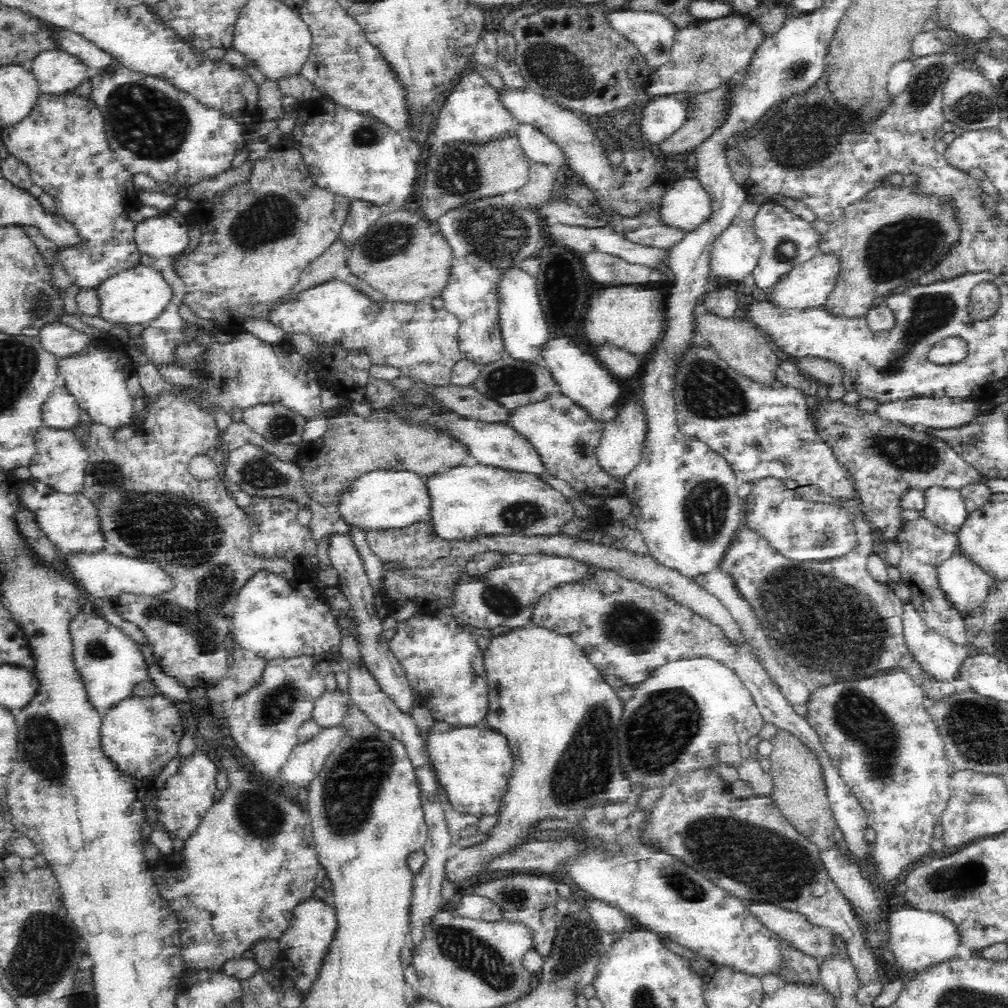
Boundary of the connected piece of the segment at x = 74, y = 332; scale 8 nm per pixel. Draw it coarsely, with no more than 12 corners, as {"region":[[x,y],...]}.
{"region":[[48,321],[36,338],[56,356],[78,352],[88,334]]}

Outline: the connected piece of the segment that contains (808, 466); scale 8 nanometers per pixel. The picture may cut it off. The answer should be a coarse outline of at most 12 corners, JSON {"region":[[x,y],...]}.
{"region":[[694,333],[675,360],[677,427],[739,484],[830,486],[854,472],[808,402],[730,367]]}

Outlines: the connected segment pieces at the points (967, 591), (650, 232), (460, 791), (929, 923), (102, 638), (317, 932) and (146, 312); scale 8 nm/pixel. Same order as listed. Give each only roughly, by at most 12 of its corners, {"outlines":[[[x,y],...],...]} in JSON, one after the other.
{"outlines":[[[962,544],[941,561],[940,585],[962,612],[984,598],[988,571]],[[660,222],[626,238],[642,246],[671,250],[685,237],[680,226]],[[484,724],[424,740],[454,810],[496,815],[515,753]],[[912,906],[890,913],[883,948],[902,970],[954,959],[955,926]],[[89,608],[72,620],[76,669],[102,712],[149,681],[142,646]],[[310,895],[277,940],[302,995],[334,936],[336,909]],[[155,264],[97,287],[100,317],[121,330],[166,310],[174,288]]]}

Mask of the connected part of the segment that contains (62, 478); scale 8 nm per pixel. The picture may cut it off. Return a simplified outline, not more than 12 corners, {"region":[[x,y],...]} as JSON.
{"region":[[42,425],[32,478],[80,491],[90,456],[72,430]]}

